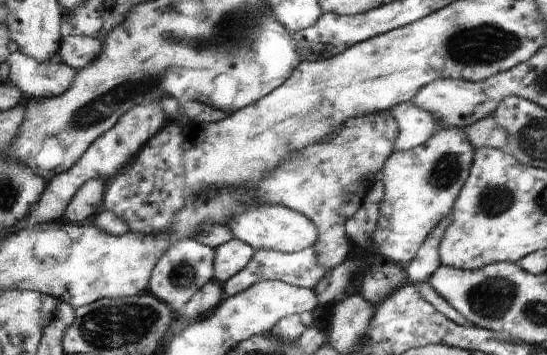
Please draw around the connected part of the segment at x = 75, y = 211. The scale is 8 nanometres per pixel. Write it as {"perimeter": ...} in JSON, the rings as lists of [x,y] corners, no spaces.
{"perimeter":[[[90,179],[71,199],[63,220],[69,223],[81,224],[81,221],[89,219],[95,213],[101,199],[105,199],[103,183],[99,179]]]}

